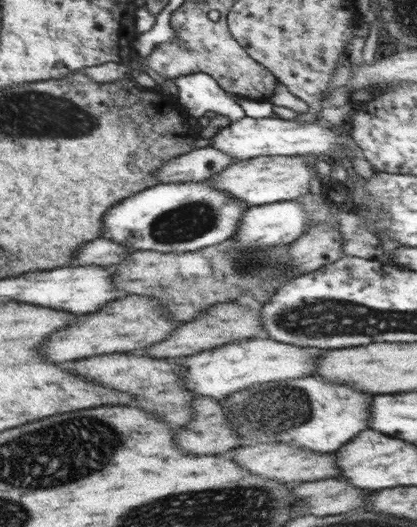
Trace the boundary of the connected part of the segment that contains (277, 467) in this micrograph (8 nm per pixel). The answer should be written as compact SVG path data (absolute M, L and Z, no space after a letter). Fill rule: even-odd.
M257 444L231 450L231 456L235 456L235 460L239 460L245 470L277 482L311 482L331 476L337 477L340 470L337 470L336 456L333 458L333 454L334 452L305 452L289 444Z

